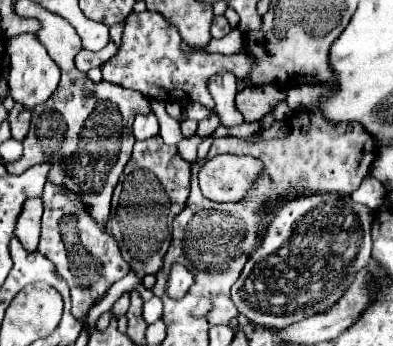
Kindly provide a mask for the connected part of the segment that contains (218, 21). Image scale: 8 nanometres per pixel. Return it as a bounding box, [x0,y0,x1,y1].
[212,17,230,39]

